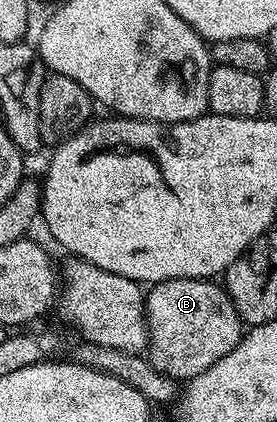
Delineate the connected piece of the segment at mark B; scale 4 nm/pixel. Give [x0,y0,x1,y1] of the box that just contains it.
[146,277,244,383]

